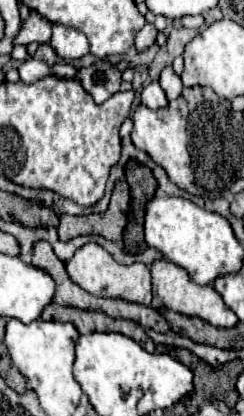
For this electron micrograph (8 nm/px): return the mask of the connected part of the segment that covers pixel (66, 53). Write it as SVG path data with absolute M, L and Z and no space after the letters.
M52 24L52 40L50 40L50 46L64 60L82 58L84 54L88 54L88 40L86 40L86 36L80 30L70 28L70 26Z

